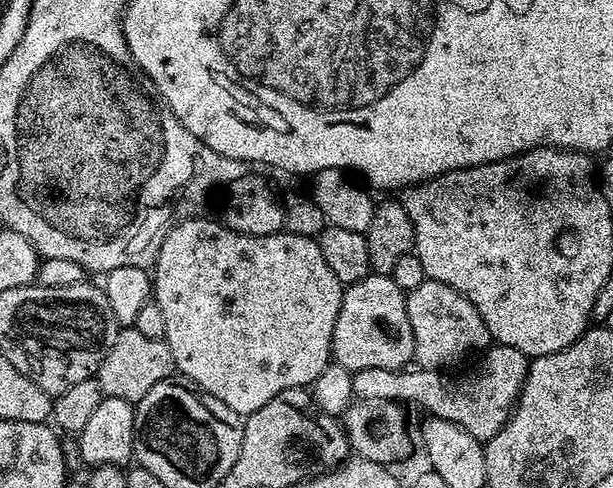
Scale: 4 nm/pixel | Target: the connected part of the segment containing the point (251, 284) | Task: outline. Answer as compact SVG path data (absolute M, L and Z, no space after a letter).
M190 217L187 221L179 220L172 226L166 233L158 258L154 260L152 266L152 299L164 315L164 331L166 332L164 340L166 346L172 351L177 372L185 380L193 381L208 395L220 399L220 403L228 403L228 407L232 407L232 411L240 415L260 411L260 407L264 407L268 399L280 395L280 391L285 389L313 386L316 375L332 361L330 351L332 331L336 327L336 315L340 315L343 292L344 286L340 283L340 279L336 279L336 275L332 275L328 263L324 263L324 255L320 255L320 247L315 238L301 237L285 231L253 237L250 233L232 231L221 220L209 221L206 217Z

